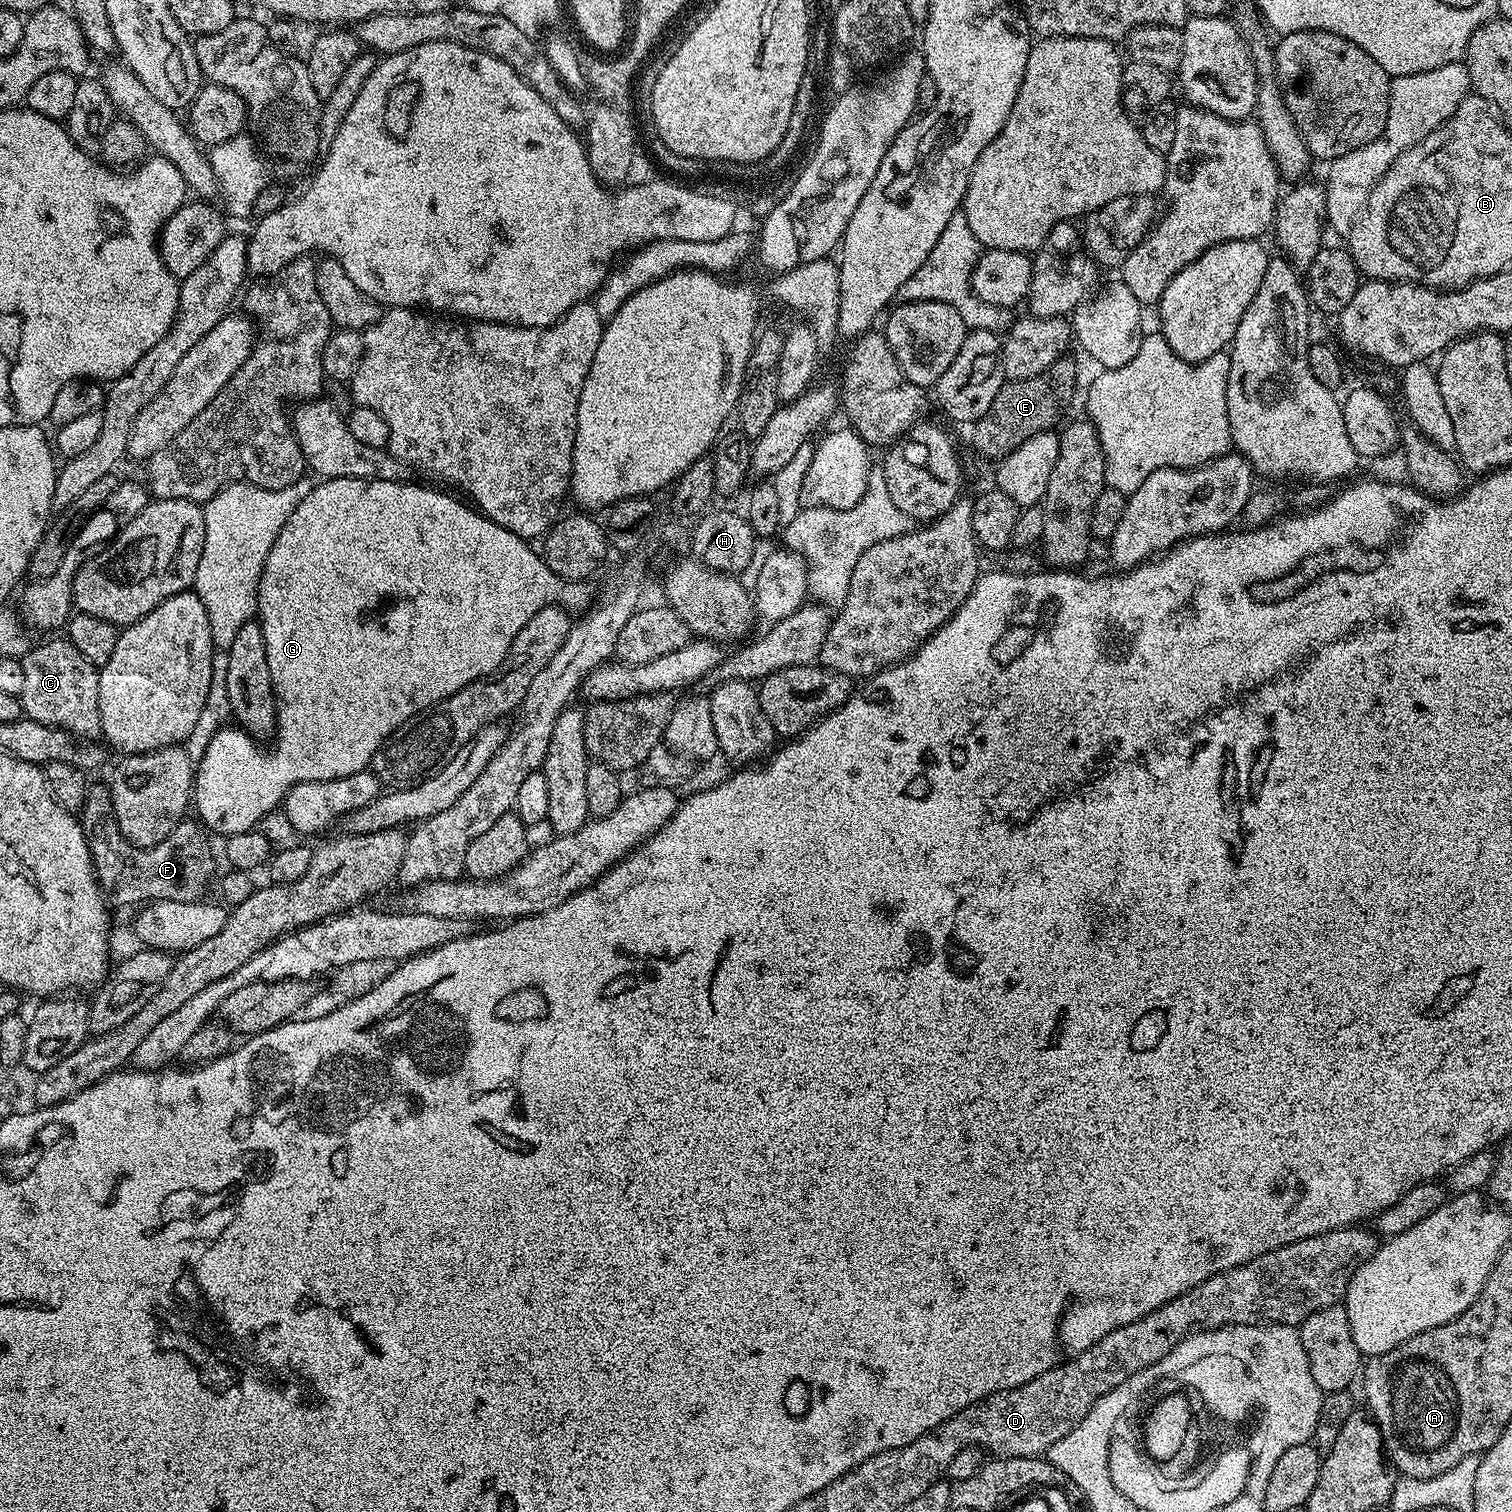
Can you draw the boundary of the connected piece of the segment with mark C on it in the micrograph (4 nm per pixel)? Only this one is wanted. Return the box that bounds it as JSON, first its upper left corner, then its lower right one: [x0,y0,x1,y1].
[19,638,101,742]

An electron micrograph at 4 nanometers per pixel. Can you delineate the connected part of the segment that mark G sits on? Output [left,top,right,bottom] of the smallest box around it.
[194,478,594,838]

